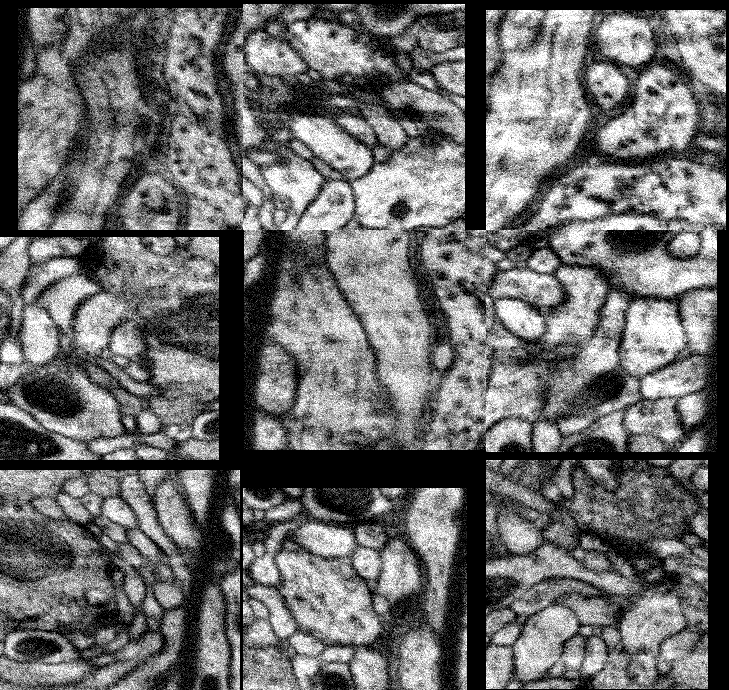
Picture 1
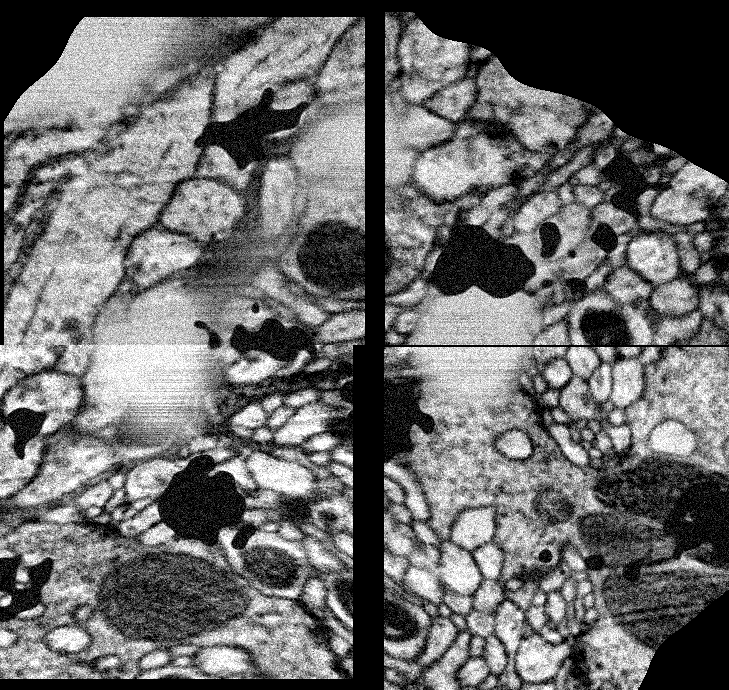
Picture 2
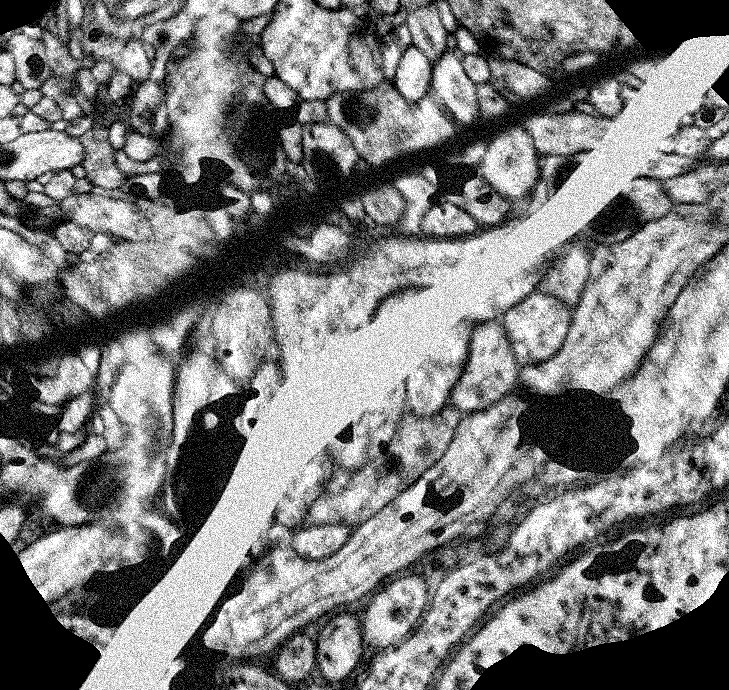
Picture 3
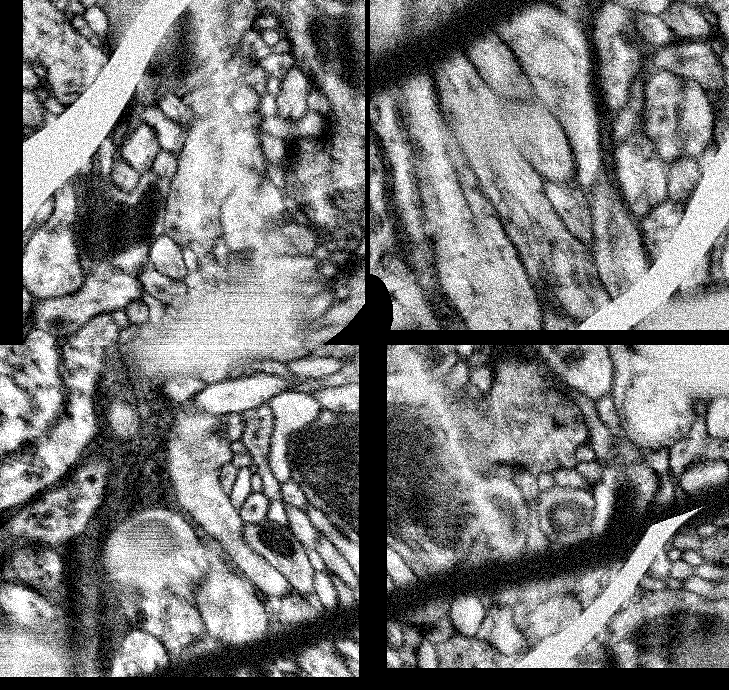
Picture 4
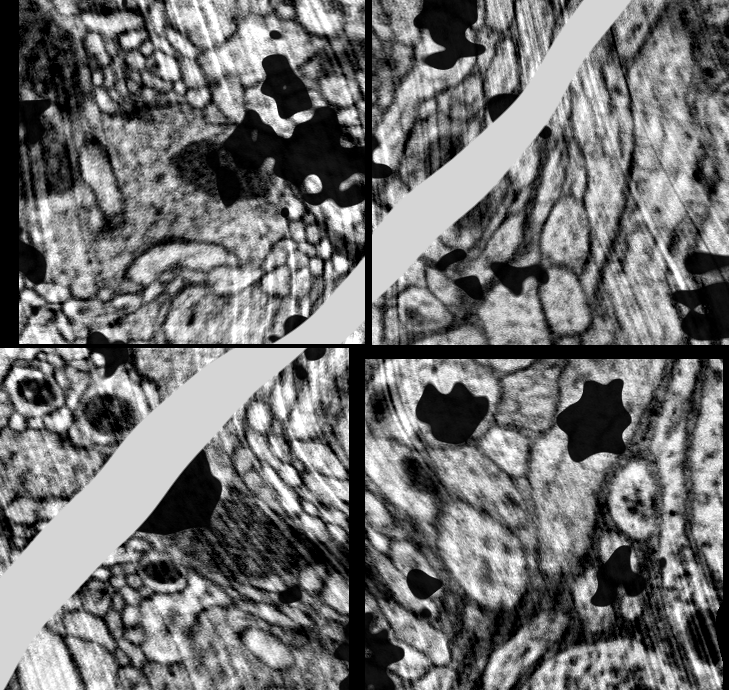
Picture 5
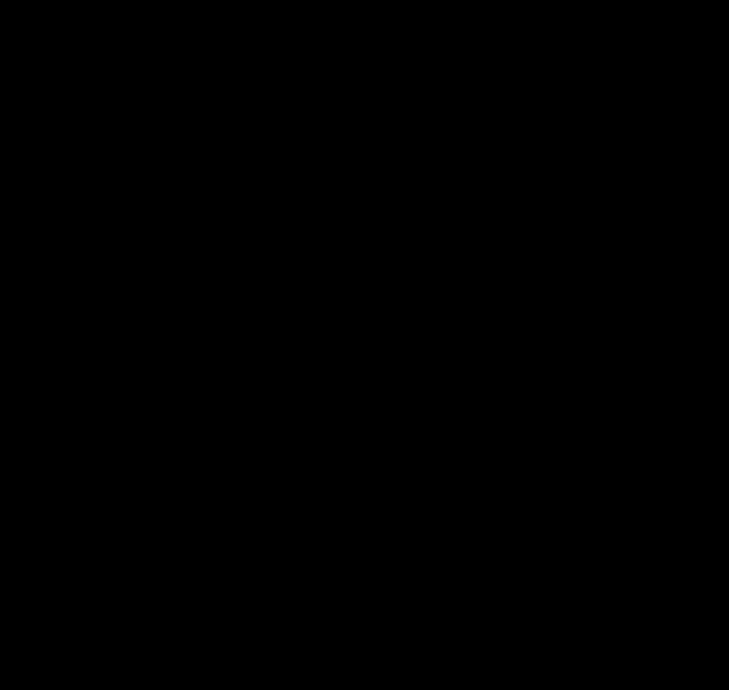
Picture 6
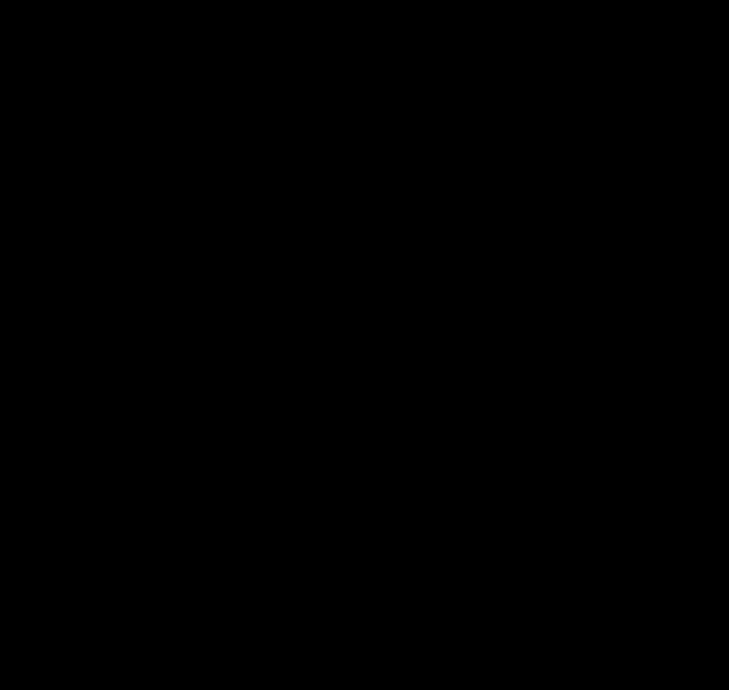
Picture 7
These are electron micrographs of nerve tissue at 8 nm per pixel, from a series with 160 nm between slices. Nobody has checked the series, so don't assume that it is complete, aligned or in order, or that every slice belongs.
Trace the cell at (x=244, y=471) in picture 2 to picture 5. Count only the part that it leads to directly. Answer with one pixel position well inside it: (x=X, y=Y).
(x=319, y=458)

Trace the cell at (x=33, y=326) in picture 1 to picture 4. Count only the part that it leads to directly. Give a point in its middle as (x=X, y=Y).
(x=567, y=515)

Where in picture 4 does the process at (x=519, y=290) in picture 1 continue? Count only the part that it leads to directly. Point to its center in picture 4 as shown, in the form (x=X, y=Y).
(x=106, y=289)

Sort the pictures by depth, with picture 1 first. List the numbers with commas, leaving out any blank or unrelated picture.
1, 3, 4, 5, 2

